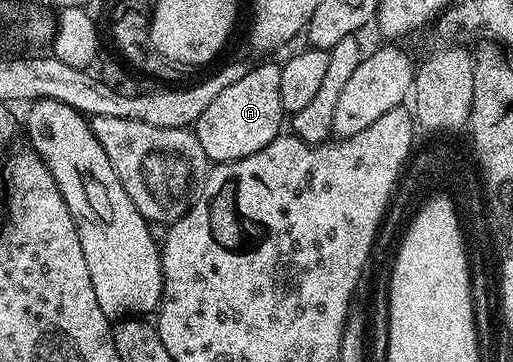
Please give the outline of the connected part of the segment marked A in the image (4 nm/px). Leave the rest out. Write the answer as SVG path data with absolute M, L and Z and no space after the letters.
M278 62L263 63L260 67L252 66L241 81L222 90L193 124L195 135L201 141L201 149L205 149L212 164L249 157L249 153L265 149L265 145L269 145L269 141L273 141L281 133L282 127L279 126L282 123L284 126L285 112L281 105L279 68Z

